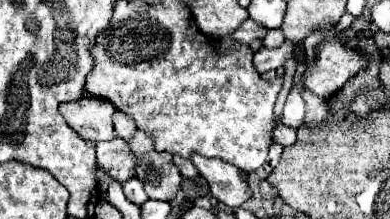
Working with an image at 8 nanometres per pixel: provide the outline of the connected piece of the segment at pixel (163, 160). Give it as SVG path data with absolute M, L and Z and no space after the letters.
M139 129L129 139L129 147L135 155L137 179L143 181L145 193L151 199L171 201L181 185L181 173L173 163L173 155L155 151L153 137Z

